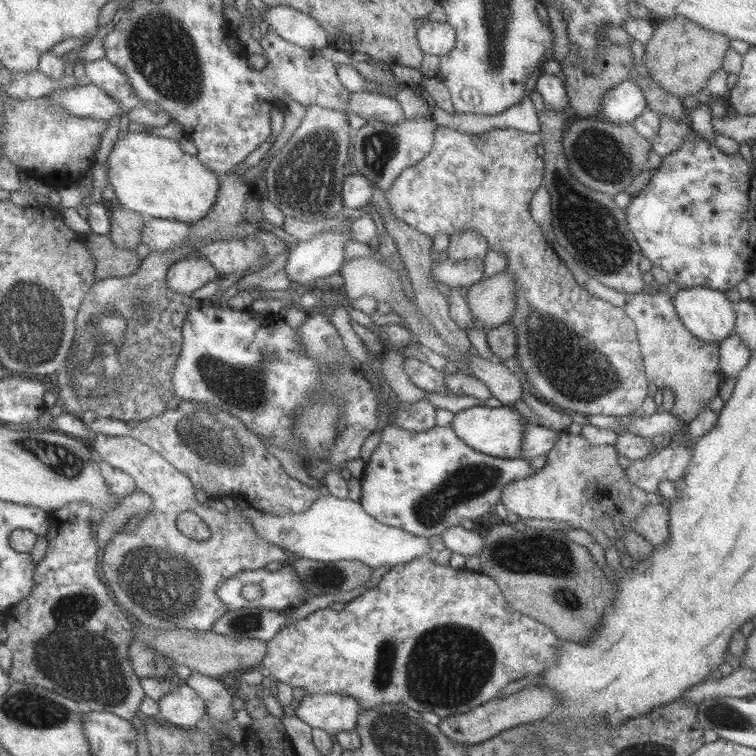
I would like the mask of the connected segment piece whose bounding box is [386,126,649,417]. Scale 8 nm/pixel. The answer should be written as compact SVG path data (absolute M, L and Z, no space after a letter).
M437 126L433 136L433 145L430 147L431 151L415 165L407 167L407 169L397 177L393 186L386 191L386 195L390 200L390 204L396 216L400 220L403 220L408 228L410 227L419 233L425 234L425 236L431 240L434 236L440 234L445 234L445 236L449 238L451 235L457 233L457 231L473 230L485 238L488 250L500 252L505 255L506 266L504 274L510 276L515 285L513 312L509 315L507 320L512 326L516 340L514 358L519 362L519 367L521 367L526 380L531 386L532 392L537 397L541 397L544 401L551 402L551 404L561 409L569 408L569 410L574 410L584 415L625 417L635 412L643 404L647 396L647 385L649 382L643 370L643 359L640 355L640 346L636 337L636 326L634 322L622 308L606 300L595 298L595 296L586 291L585 287L579 286L576 280L573 279L571 271L565 267L561 258L559 258L551 245L549 245L542 236L540 228L531 219L529 208L530 200L536 188L539 188L539 185L542 184L544 171L543 160L539 157L539 154L535 152L535 145L540 144L542 136L539 133L518 132L513 128L495 128L480 134L466 134L443 126Z

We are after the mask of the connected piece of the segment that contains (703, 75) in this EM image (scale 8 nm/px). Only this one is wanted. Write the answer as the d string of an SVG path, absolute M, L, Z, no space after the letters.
M684 16L656 21L651 38L645 44L644 65L653 83L660 86L665 93L682 100L704 89L712 72L719 70L729 39L724 34L711 32Z

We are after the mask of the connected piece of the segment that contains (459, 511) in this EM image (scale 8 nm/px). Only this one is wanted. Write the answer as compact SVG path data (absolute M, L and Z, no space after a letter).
M388 424L381 433L381 441L373 451L361 477L361 504L383 524L403 528L415 536L439 539L452 526L468 518L473 521L483 516L500 502L502 488L513 480L532 475L535 470L527 460L497 458L477 452L449 427L432 426L423 432L409 432L406 428Z

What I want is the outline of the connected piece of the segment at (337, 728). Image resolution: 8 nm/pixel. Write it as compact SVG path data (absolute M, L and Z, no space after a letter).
M335 694L308 695L301 701L296 709L296 714L314 729L326 730L329 734L336 736L340 732L355 730L359 715L362 713L362 706L353 697L343 697Z

